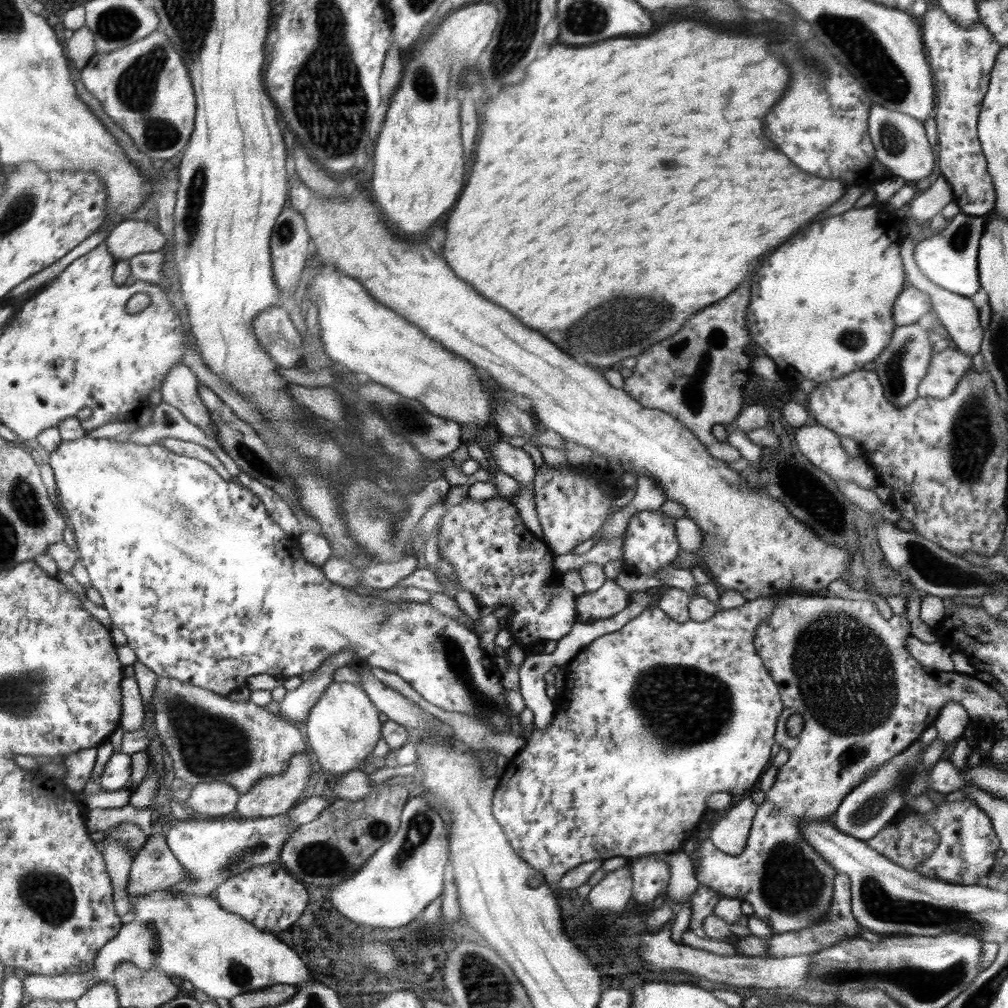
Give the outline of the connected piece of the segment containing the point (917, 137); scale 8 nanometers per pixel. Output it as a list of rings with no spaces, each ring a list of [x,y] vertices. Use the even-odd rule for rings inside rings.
[[[872,103],[870,116],[868,116],[868,134],[874,144],[875,156],[880,164],[888,168],[894,177],[903,178],[911,185],[930,176],[934,166],[934,156],[924,124],[904,112],[891,111],[884,106]]]

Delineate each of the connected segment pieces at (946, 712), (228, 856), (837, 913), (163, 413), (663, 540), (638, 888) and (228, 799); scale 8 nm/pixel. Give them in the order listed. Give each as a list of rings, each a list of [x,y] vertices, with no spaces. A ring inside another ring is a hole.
[[[947,702],[940,709],[936,717],[935,728],[938,731],[938,740],[942,740],[944,747],[962,737],[966,727],[970,724],[969,714],[961,703]]]
[[[328,793],[320,796],[312,795],[290,807],[285,814],[254,819],[223,821],[173,818],[166,832],[165,842],[191,878],[188,881],[172,884],[168,889],[176,893],[194,893],[195,896],[212,897],[220,884],[233,875],[239,876],[254,866],[278,863],[282,844],[289,840],[292,831],[318,818],[320,812],[330,806],[332,798],[333,796]]]
[[[839,871],[837,872],[832,896],[832,905],[828,910],[827,917],[824,918],[822,922],[793,932],[772,933],[772,935],[765,940],[766,950],[768,950],[766,954],[768,954],[768,957],[780,958],[810,955],[821,951],[822,948],[830,947],[830,945],[834,945],[844,938],[858,937],[862,926],[858,924],[858,921],[851,912],[851,881],[846,874],[840,873]]]
[[[162,401],[152,410],[150,421],[146,425],[140,425],[135,432],[130,434],[130,442],[154,444],[164,440],[164,438],[196,442],[212,450],[234,478],[240,474],[241,470],[234,460],[220,448],[215,436],[207,434],[198,426],[191,424],[178,408]]]
[[[644,509],[636,511],[626,524],[627,529],[622,543],[622,561],[628,570],[636,575],[652,576],[658,568],[672,564],[680,552],[680,545],[676,534],[676,518],[664,514],[660,509]]]
[[[640,857],[637,862],[628,861],[632,883],[632,904],[648,905],[658,896],[667,896],[670,866],[664,860]]]
[[[202,782],[193,786],[189,798],[183,803],[189,812],[196,811],[206,816],[226,816],[236,810],[236,803],[240,794],[236,788],[232,788],[226,782]]]

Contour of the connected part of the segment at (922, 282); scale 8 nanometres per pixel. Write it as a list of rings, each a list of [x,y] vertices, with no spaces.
[[[902,234],[901,242],[901,259],[906,274],[907,285],[910,285],[922,292],[930,295],[933,304],[933,310],[938,314],[940,322],[946,327],[950,340],[956,344],[956,350],[962,352],[965,356],[975,357],[980,352],[982,337],[984,336],[984,328],[980,324],[978,309],[970,300],[970,297],[964,297],[953,292],[944,290],[936,286],[934,282],[930,282],[922,272],[920,272],[916,262],[914,262],[914,240],[906,234]]]

